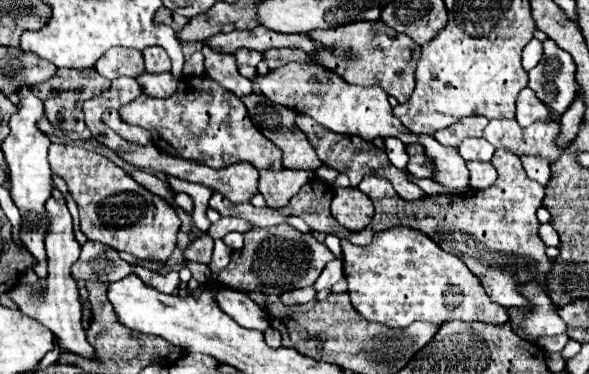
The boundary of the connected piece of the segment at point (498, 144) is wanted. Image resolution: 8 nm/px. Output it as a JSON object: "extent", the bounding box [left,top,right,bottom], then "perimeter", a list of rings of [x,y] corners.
{"extent":[483,116,563,162],"perimeter":[[[551,116],[551,120],[535,122],[529,128],[517,126],[515,120],[491,120],[483,136],[495,148],[509,148],[517,156],[541,154],[547,156],[549,162],[555,162],[563,150],[555,146],[555,138],[559,134],[559,120],[555,116]]]}

